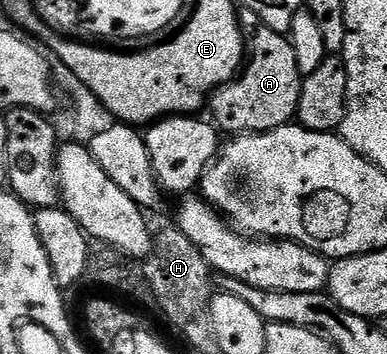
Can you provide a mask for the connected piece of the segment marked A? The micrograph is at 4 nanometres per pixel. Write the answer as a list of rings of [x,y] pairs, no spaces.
[[[256,24],[254,28],[255,30],[249,33],[249,52],[246,54],[241,72],[226,85],[219,86],[209,98],[210,120],[224,134],[227,132],[227,135],[264,133],[282,125],[289,125],[299,111],[301,72],[299,73],[299,57],[295,54],[294,47],[287,42],[288,38],[284,34],[273,31],[268,25]]]

